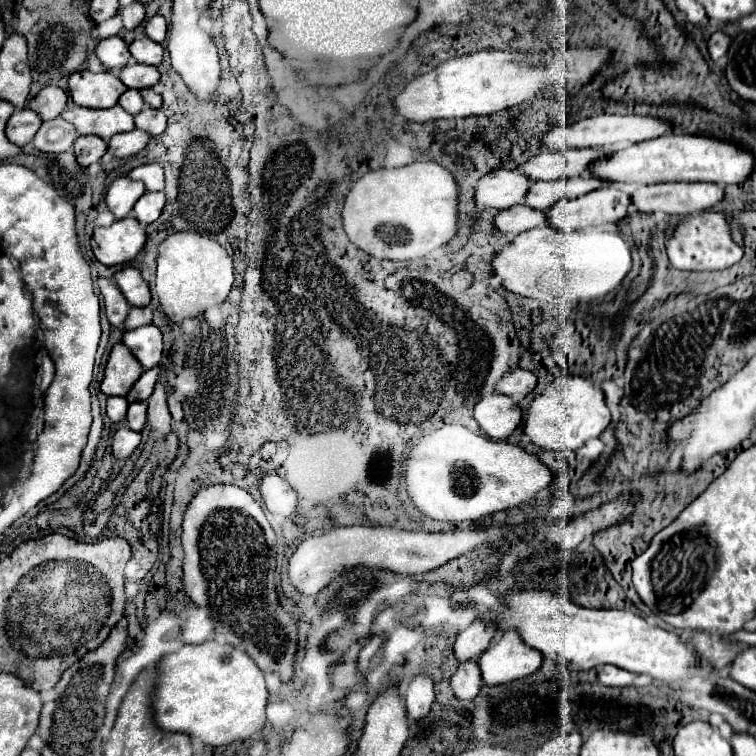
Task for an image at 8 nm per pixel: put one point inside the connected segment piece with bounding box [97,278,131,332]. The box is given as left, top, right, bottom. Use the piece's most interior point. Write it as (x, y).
(116, 307)

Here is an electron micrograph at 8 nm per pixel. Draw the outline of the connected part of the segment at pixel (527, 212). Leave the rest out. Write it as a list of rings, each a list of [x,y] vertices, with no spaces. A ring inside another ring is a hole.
[[[519,204],[519,206],[511,206],[507,210],[501,210],[495,216],[495,226],[505,232],[505,234],[519,234],[525,230],[531,230],[535,226],[543,226],[547,224],[547,216],[545,212],[527,208],[527,204]]]

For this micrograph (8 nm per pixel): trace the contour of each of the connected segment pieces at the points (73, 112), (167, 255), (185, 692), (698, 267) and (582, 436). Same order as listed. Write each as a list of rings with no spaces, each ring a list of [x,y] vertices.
[[[119,104],[113,108],[107,108],[107,110],[91,110],[91,108],[73,106],[73,108],[65,110],[61,116],[67,122],[71,122],[81,136],[93,134],[103,140],[109,140],[115,134],[135,128],[133,116],[129,112],[125,112]]]
[[[175,232],[159,244],[155,290],[165,314],[173,322],[181,324],[185,318],[193,318],[201,310],[223,302],[231,286],[233,286],[233,260],[227,256],[225,248],[219,246],[219,242],[201,236],[199,232]]]
[[[217,642],[183,646],[179,652],[165,654],[155,672],[153,718],[163,732],[183,732],[217,748],[229,742],[243,742],[265,724],[265,678],[243,650]]]
[[[703,212],[695,214],[691,218],[685,218],[673,238],[667,240],[667,254],[671,260],[671,266],[677,270],[689,270],[689,272],[705,272],[705,270],[723,270],[733,266],[741,260],[743,248],[731,240],[727,222],[723,214],[717,212]]]
[[[561,374],[551,382],[541,396],[531,402],[525,420],[525,434],[531,442],[545,450],[579,450],[587,440],[601,436],[601,432],[611,424],[611,414],[605,404],[603,392],[597,390],[591,382],[579,376]]]

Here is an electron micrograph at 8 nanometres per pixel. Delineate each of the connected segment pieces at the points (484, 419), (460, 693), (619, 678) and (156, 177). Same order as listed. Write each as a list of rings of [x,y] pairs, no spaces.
[[[491,394],[477,402],[475,420],[491,440],[507,440],[521,424],[521,408],[503,394]]]
[[[477,660],[459,662],[457,672],[451,678],[451,688],[453,688],[455,696],[459,700],[471,700],[471,698],[475,698],[479,694],[481,684],[483,684],[483,680],[481,680]]]
[[[603,664],[597,668],[597,680],[605,686],[629,686],[633,682],[635,674],[615,668],[613,664]]]
[[[159,164],[137,166],[127,176],[133,180],[141,180],[147,190],[163,190],[163,168]]]

